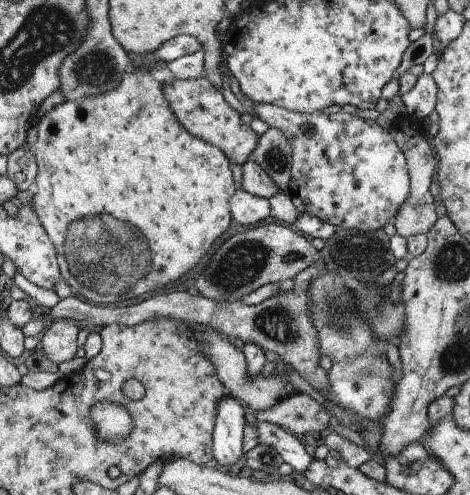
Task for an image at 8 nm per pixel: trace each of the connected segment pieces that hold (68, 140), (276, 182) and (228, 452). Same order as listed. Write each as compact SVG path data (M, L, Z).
M135 68L131 73L123 76L117 89L81 101L63 101L35 122L37 142L32 145L35 150L33 155L36 174L31 204L43 231L48 235L57 252L62 280L76 298L85 298L85 302L90 302L93 306L121 306L121 302L133 302L133 298L141 294L165 288L167 284L175 282L185 272L195 268L203 258L203 254L209 250L213 240L219 234L223 234L231 224L228 201L236 190L230 163L215 146L187 134L178 124L162 96L161 83L153 78L153 72Z
M268 127L257 138L250 158L265 172L276 190L286 193L290 182L290 147L283 134L274 127Z
M225 392L219 400L212 431L211 462L228 469L237 464L242 453L243 410Z

